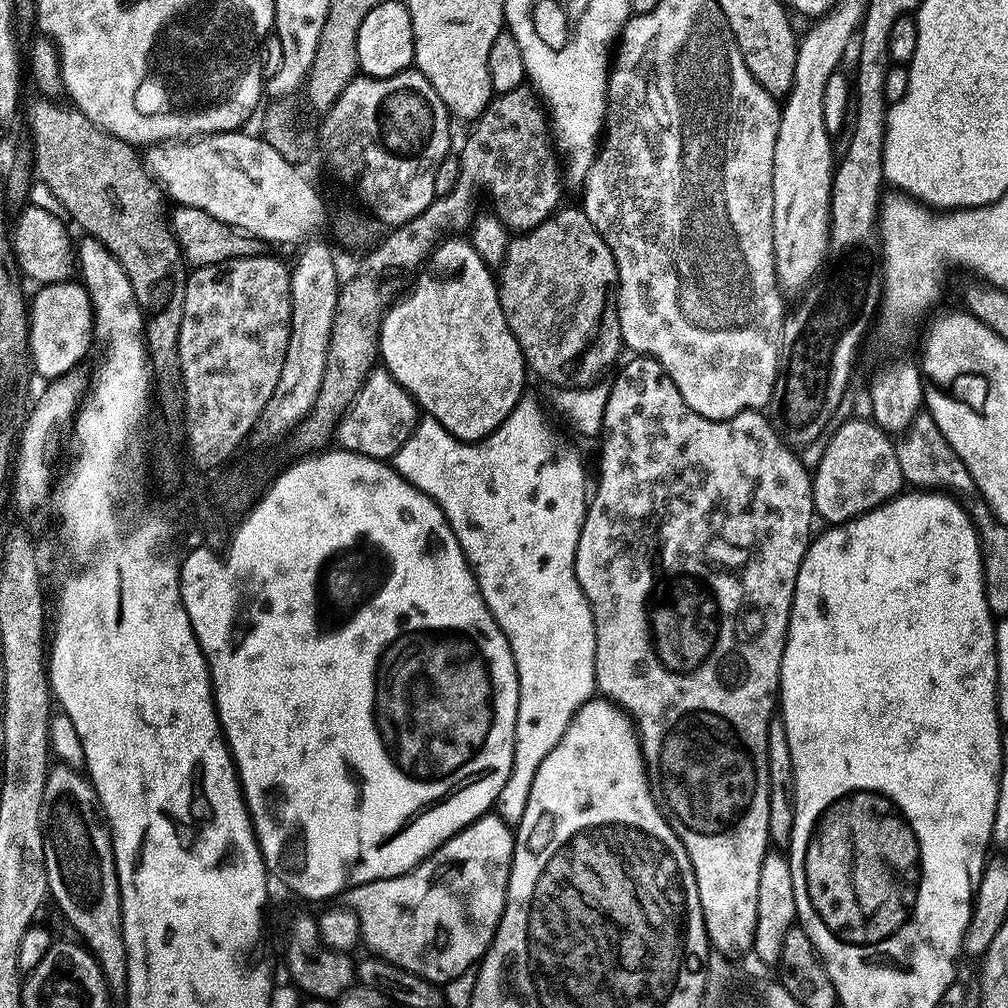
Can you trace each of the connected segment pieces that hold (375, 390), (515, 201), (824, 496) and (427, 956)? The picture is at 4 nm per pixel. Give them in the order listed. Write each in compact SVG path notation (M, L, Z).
M380 366L369 374L362 390L340 419L334 440L343 451L388 462L400 453L402 446L406 446L421 419L422 413L416 399L390 375L387 368Z
M525 86L510 94L496 96L480 119L475 121L473 128L476 129L468 145L460 153L462 173L456 190L446 197L437 198L431 204L431 211L405 224L407 228L424 234L429 231L428 223L437 215L436 225L427 233L429 254L436 250L445 236L462 234L471 229L477 211L479 186L489 188L494 202L493 211L510 232L518 230L516 210L520 210L522 227L532 231L561 207L564 180L561 167L559 170L557 162L552 159L554 144L550 139L550 120L539 95L531 87Z
M868 418L852 420L849 424L838 428L831 433L832 441L829 442L828 449L825 450L824 457L820 460L820 465L814 468L812 481L816 515L821 521L825 520L825 525L828 526L849 524L851 520L857 520L859 516L870 514L883 504L889 504L890 501L895 500L906 488L893 437Z
M489 814L483 816L481 820L477 820L476 823L468 827L465 832L458 833L454 839L446 841L429 860L424 860L415 870L406 873L405 876L399 876L393 880L370 882L369 884L363 884L362 886L353 888L351 892L347 893L346 907L358 918L363 947L365 949L368 947L369 949L367 951L371 953L371 955L378 956L381 960L390 962L410 974L418 974L422 978L426 978L431 984L449 986L448 984L454 983L455 980L462 979L468 971L471 973L473 969L479 965L494 942L496 931L502 922L504 911L506 910L508 882L510 880L510 874L512 873L512 859L515 853L516 838L513 829L505 820L501 820L499 815Z

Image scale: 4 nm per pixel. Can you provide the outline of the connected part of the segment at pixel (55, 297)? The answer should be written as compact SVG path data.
M80 282L45 284L37 292L40 293L30 300L28 345L31 367L34 372L36 367L37 374L45 376L45 381L61 380L81 367L80 363L94 345L96 312L92 309L92 296Z

